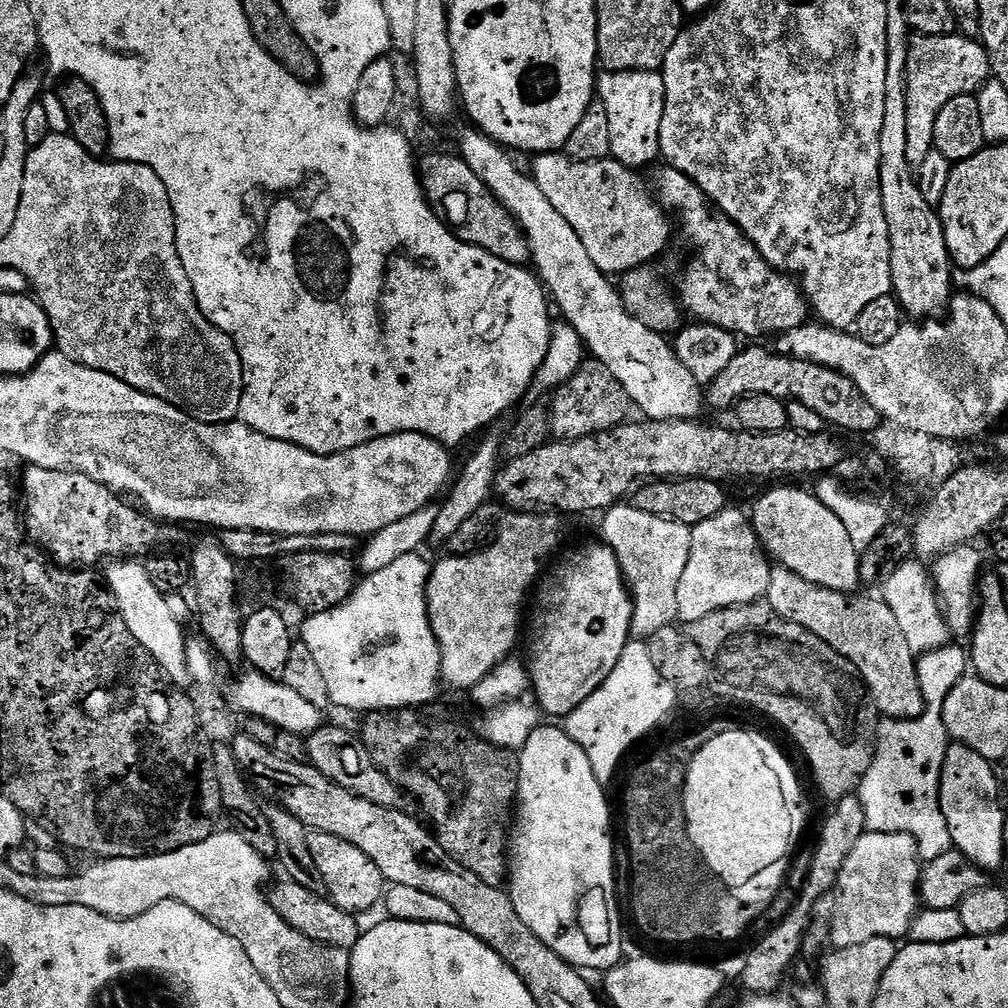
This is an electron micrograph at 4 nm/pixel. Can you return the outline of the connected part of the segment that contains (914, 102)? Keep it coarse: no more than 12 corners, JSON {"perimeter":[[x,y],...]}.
{"perimeter":[[911,37],[906,158],[919,170],[950,98],[993,75],[979,39]]}

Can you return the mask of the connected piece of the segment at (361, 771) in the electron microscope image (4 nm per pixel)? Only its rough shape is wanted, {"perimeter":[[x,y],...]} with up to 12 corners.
{"perimeter":[[325,723],[308,733],[308,763],[375,806],[409,797],[357,733]]}

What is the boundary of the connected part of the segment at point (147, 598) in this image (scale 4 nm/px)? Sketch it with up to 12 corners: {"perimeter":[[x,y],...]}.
{"perimeter":[[132,558],[107,565],[130,634],[172,680],[189,679],[188,640],[167,595]]}

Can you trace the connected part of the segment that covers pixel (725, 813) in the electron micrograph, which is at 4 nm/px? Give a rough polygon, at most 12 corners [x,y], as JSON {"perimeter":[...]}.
{"perimeter":[[760,732],[705,742],[692,836],[741,884],[804,832],[791,762]]}

